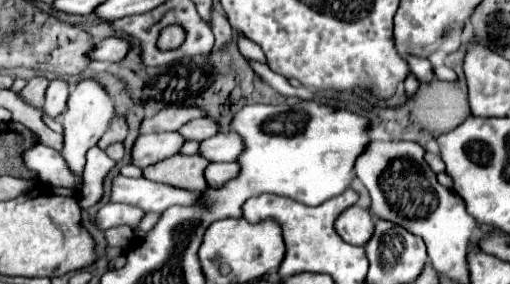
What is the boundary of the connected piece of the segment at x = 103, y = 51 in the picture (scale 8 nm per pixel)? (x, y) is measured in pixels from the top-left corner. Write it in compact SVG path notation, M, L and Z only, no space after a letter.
M108 37L100 43L96 43L90 51L88 51L88 59L92 61L110 61L116 63L120 59L124 59L126 51L128 51L128 41L126 39L118 39L118 37Z

